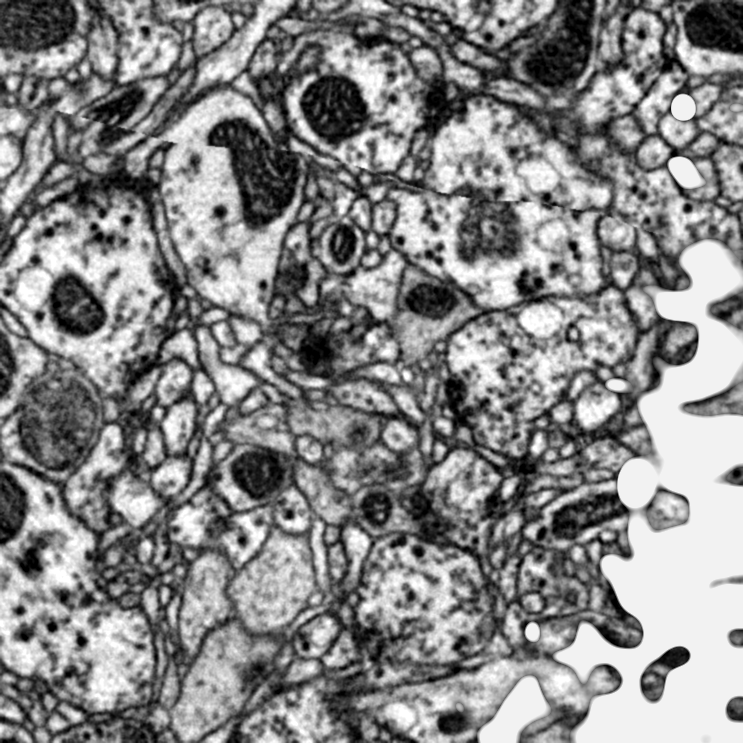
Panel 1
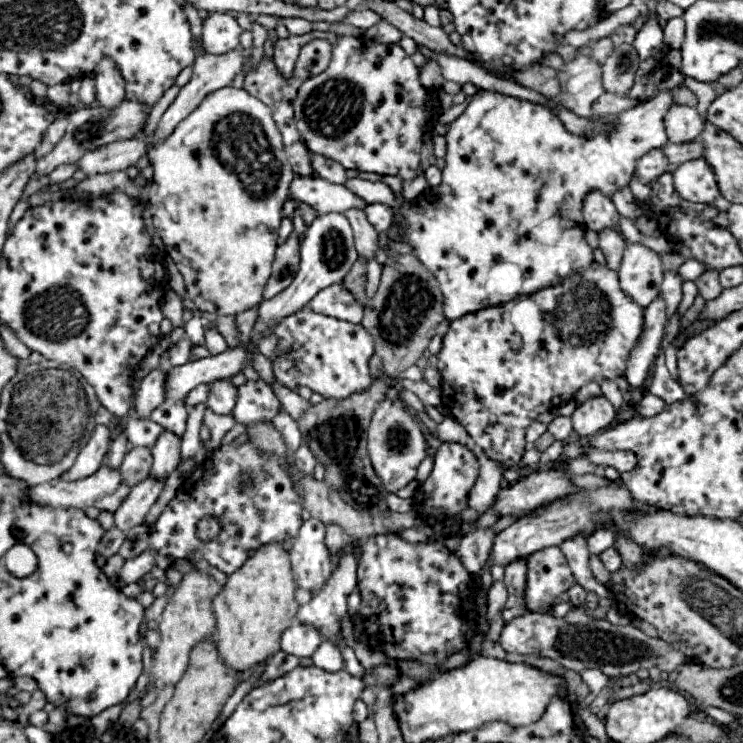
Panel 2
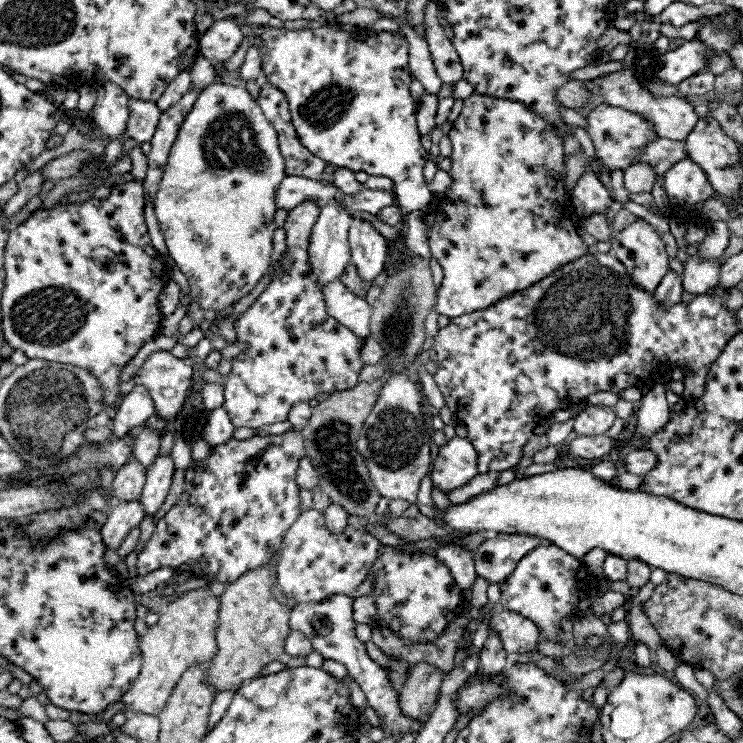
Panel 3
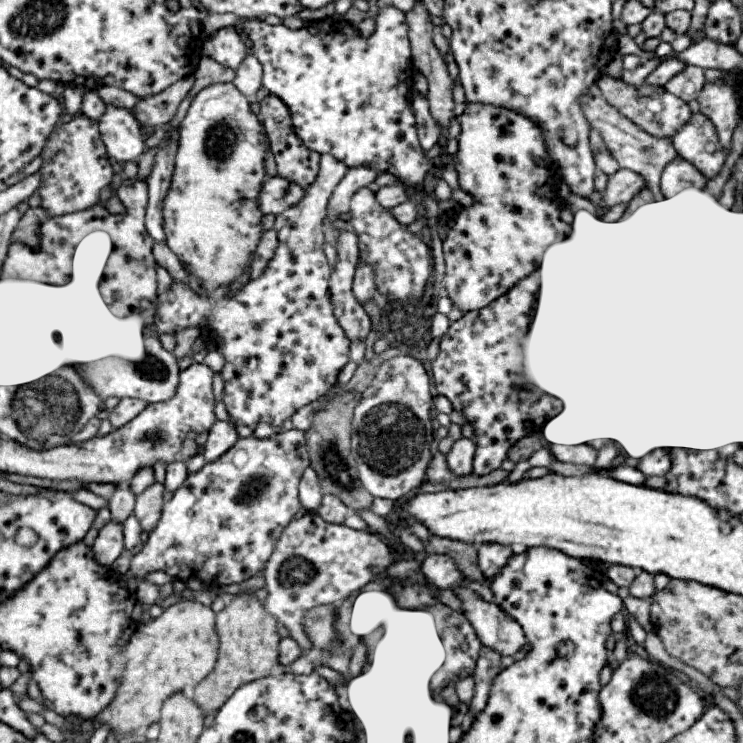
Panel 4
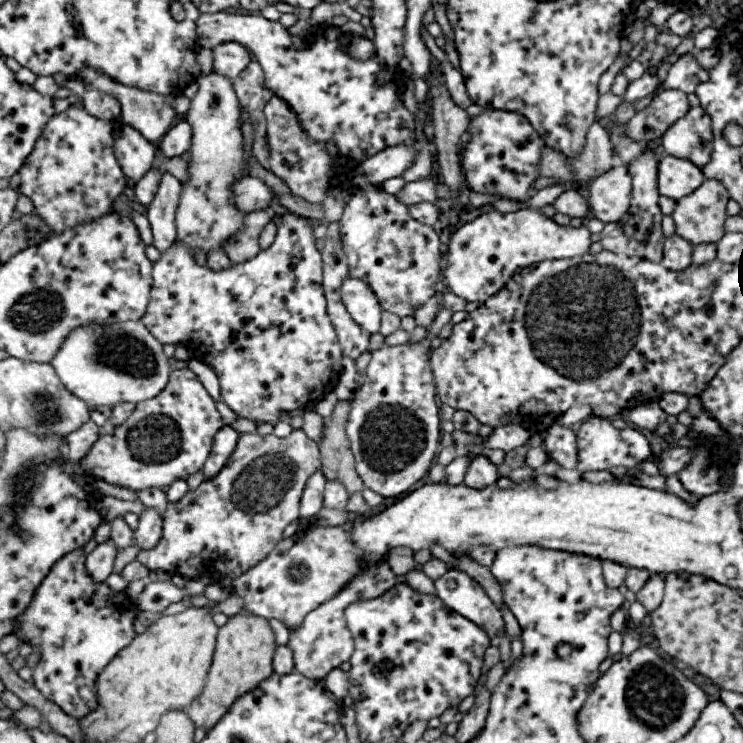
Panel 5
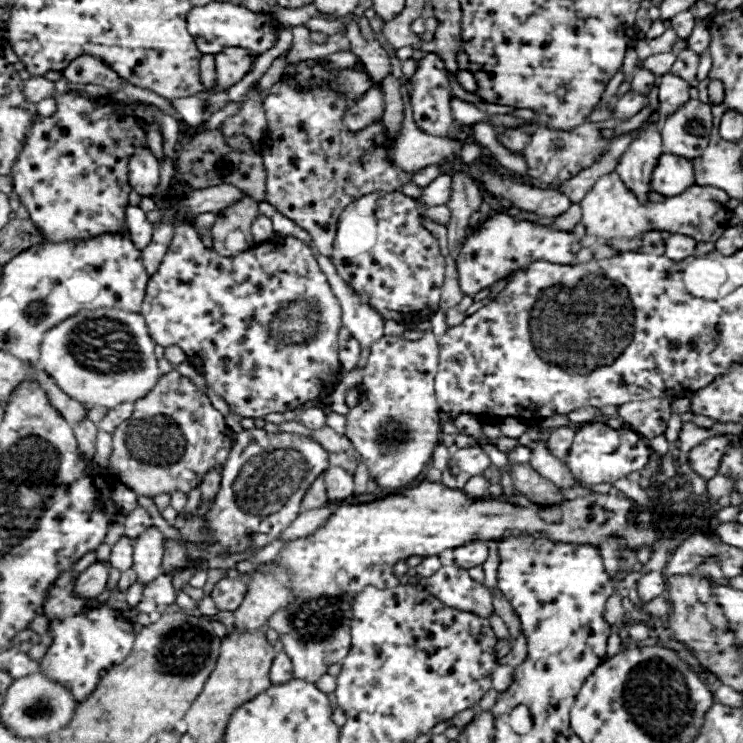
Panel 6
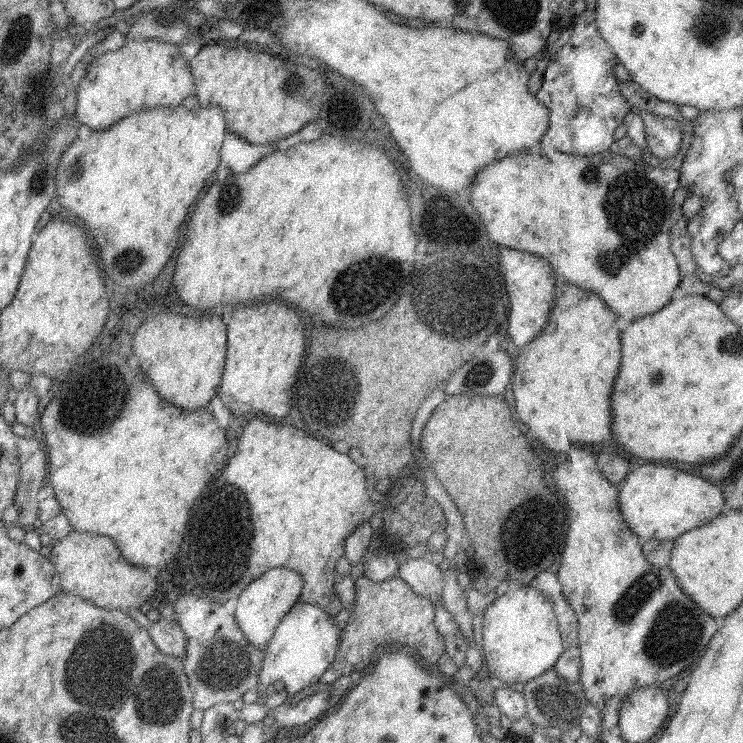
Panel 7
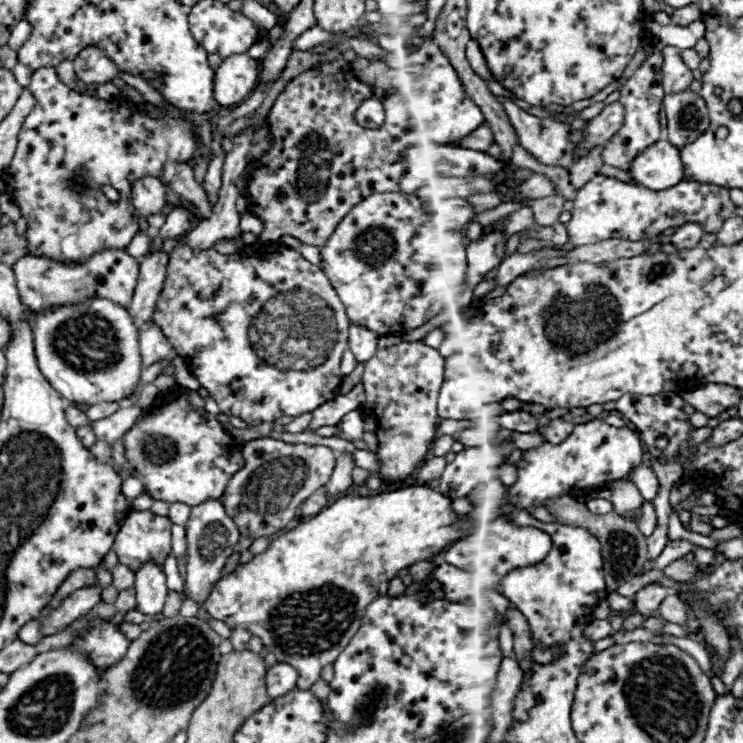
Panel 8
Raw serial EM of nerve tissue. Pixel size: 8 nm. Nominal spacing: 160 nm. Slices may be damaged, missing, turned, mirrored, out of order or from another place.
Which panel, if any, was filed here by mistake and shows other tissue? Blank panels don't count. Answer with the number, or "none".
7

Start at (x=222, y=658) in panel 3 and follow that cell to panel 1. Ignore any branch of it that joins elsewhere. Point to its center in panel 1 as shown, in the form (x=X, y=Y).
(x=269, y=594)

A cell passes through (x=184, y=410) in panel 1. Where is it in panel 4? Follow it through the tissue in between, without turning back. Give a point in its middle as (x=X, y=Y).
(x=149, y=506)

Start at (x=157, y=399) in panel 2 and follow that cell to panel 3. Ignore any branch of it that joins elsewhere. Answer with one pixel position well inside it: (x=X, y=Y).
(x=137, y=409)

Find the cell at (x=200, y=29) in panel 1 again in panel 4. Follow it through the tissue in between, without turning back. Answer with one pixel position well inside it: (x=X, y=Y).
(x=227, y=46)

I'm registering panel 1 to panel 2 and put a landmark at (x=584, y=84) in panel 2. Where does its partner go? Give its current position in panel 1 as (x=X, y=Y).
(x=573, y=82)

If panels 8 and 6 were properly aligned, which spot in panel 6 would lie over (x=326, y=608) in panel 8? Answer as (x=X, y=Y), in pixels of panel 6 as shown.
(x=326, y=603)

